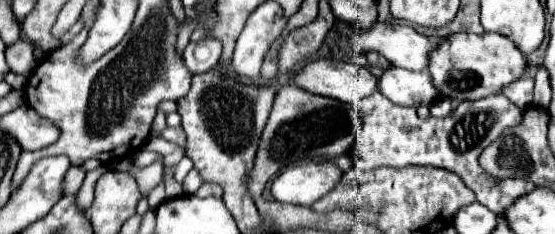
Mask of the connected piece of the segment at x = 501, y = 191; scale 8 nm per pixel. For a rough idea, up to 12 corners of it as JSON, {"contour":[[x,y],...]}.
{"contour":[[375,92],[351,148],[379,166],[451,170],[499,218],[535,188],[483,176],[483,148],[523,112],[501,94],[419,118]]}

